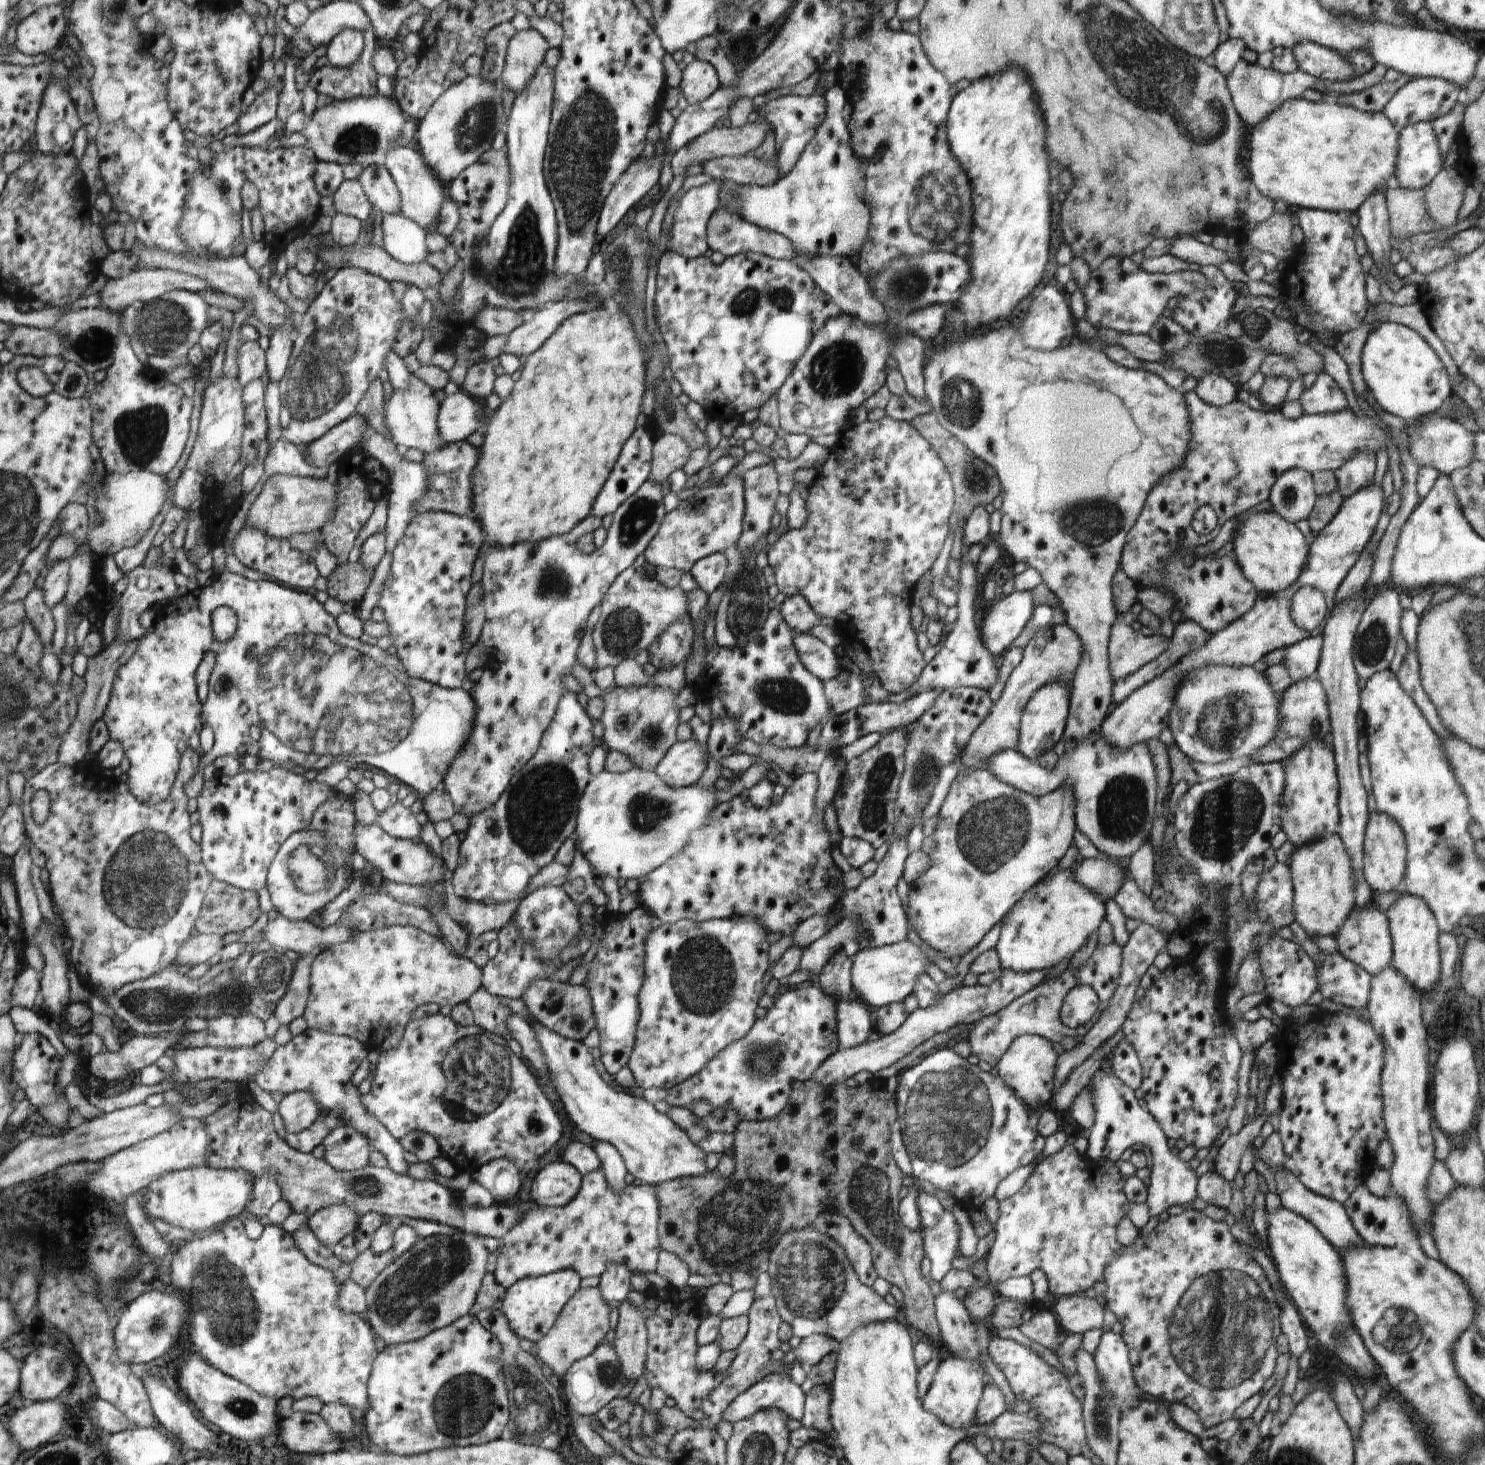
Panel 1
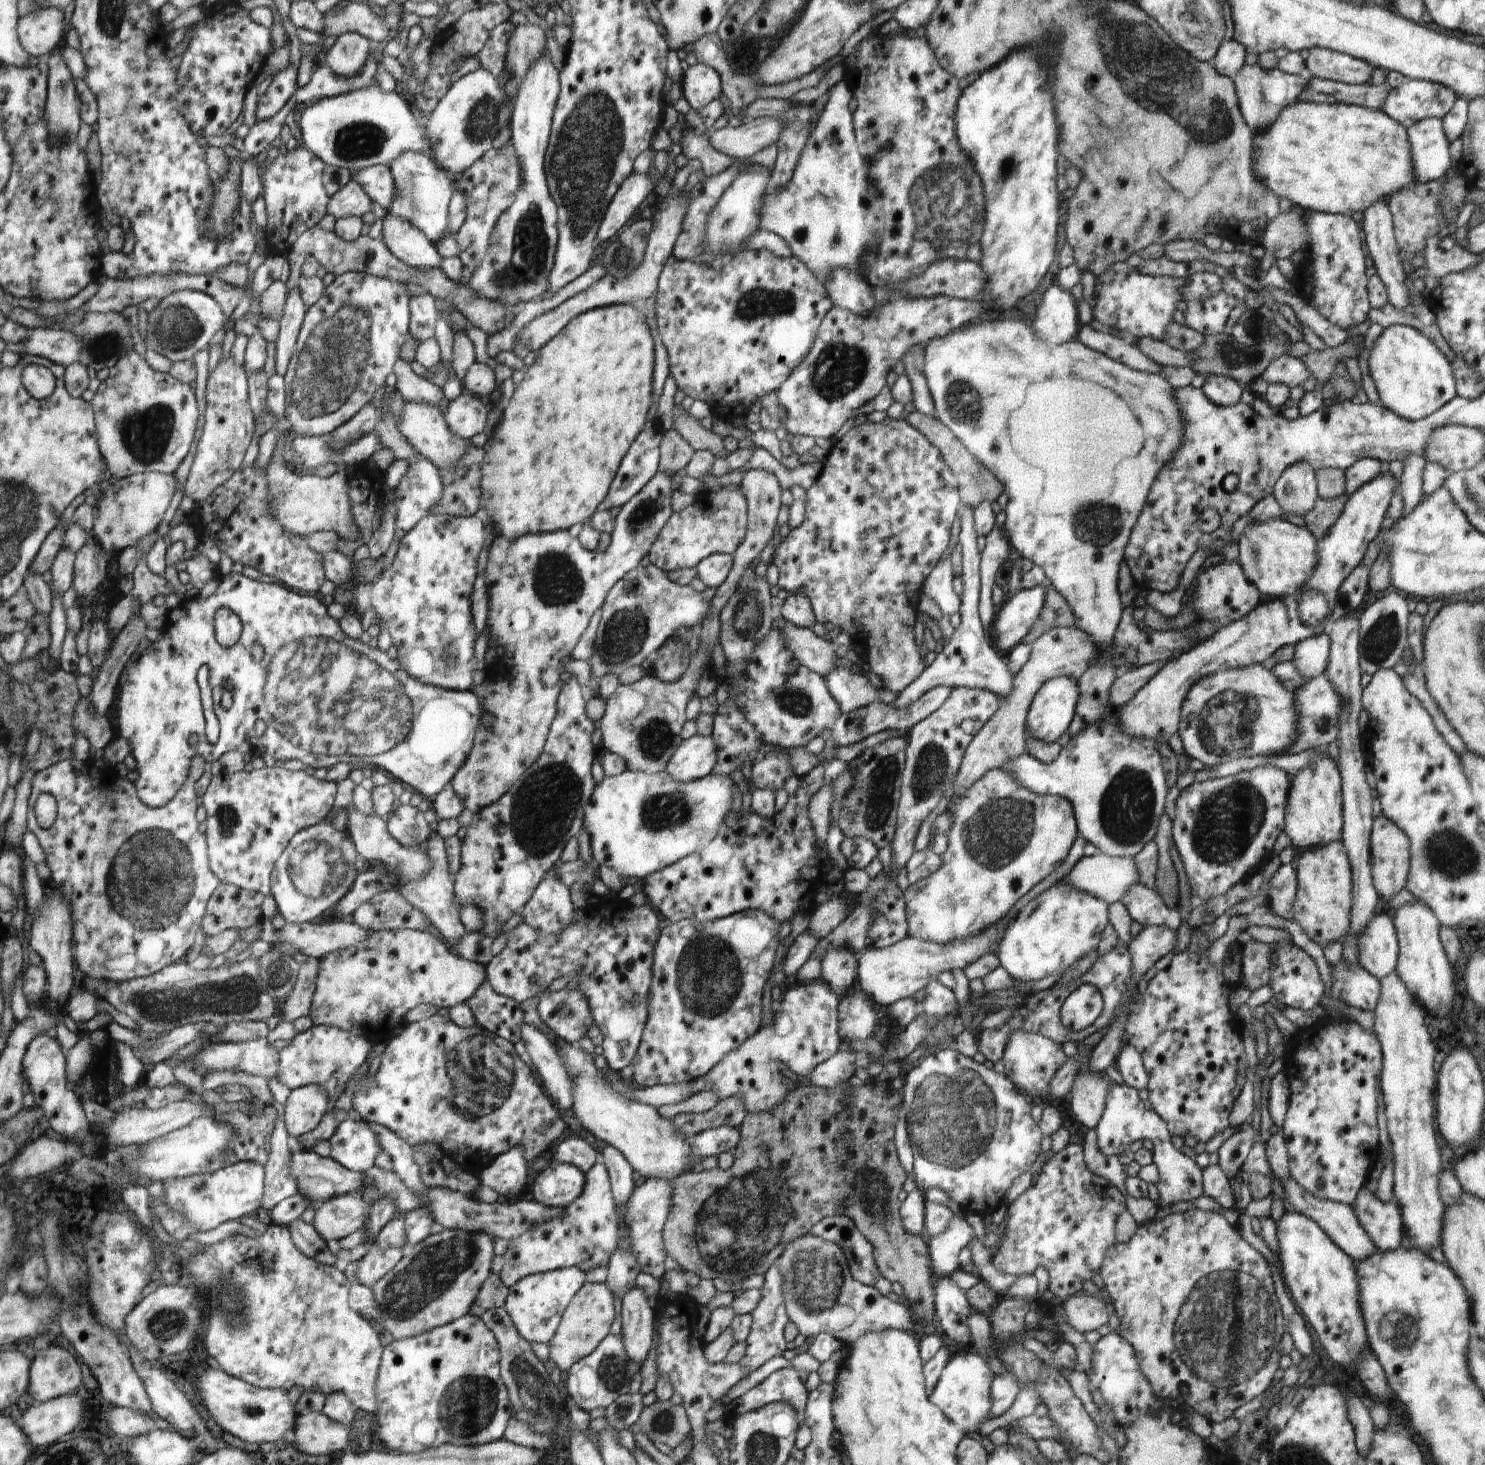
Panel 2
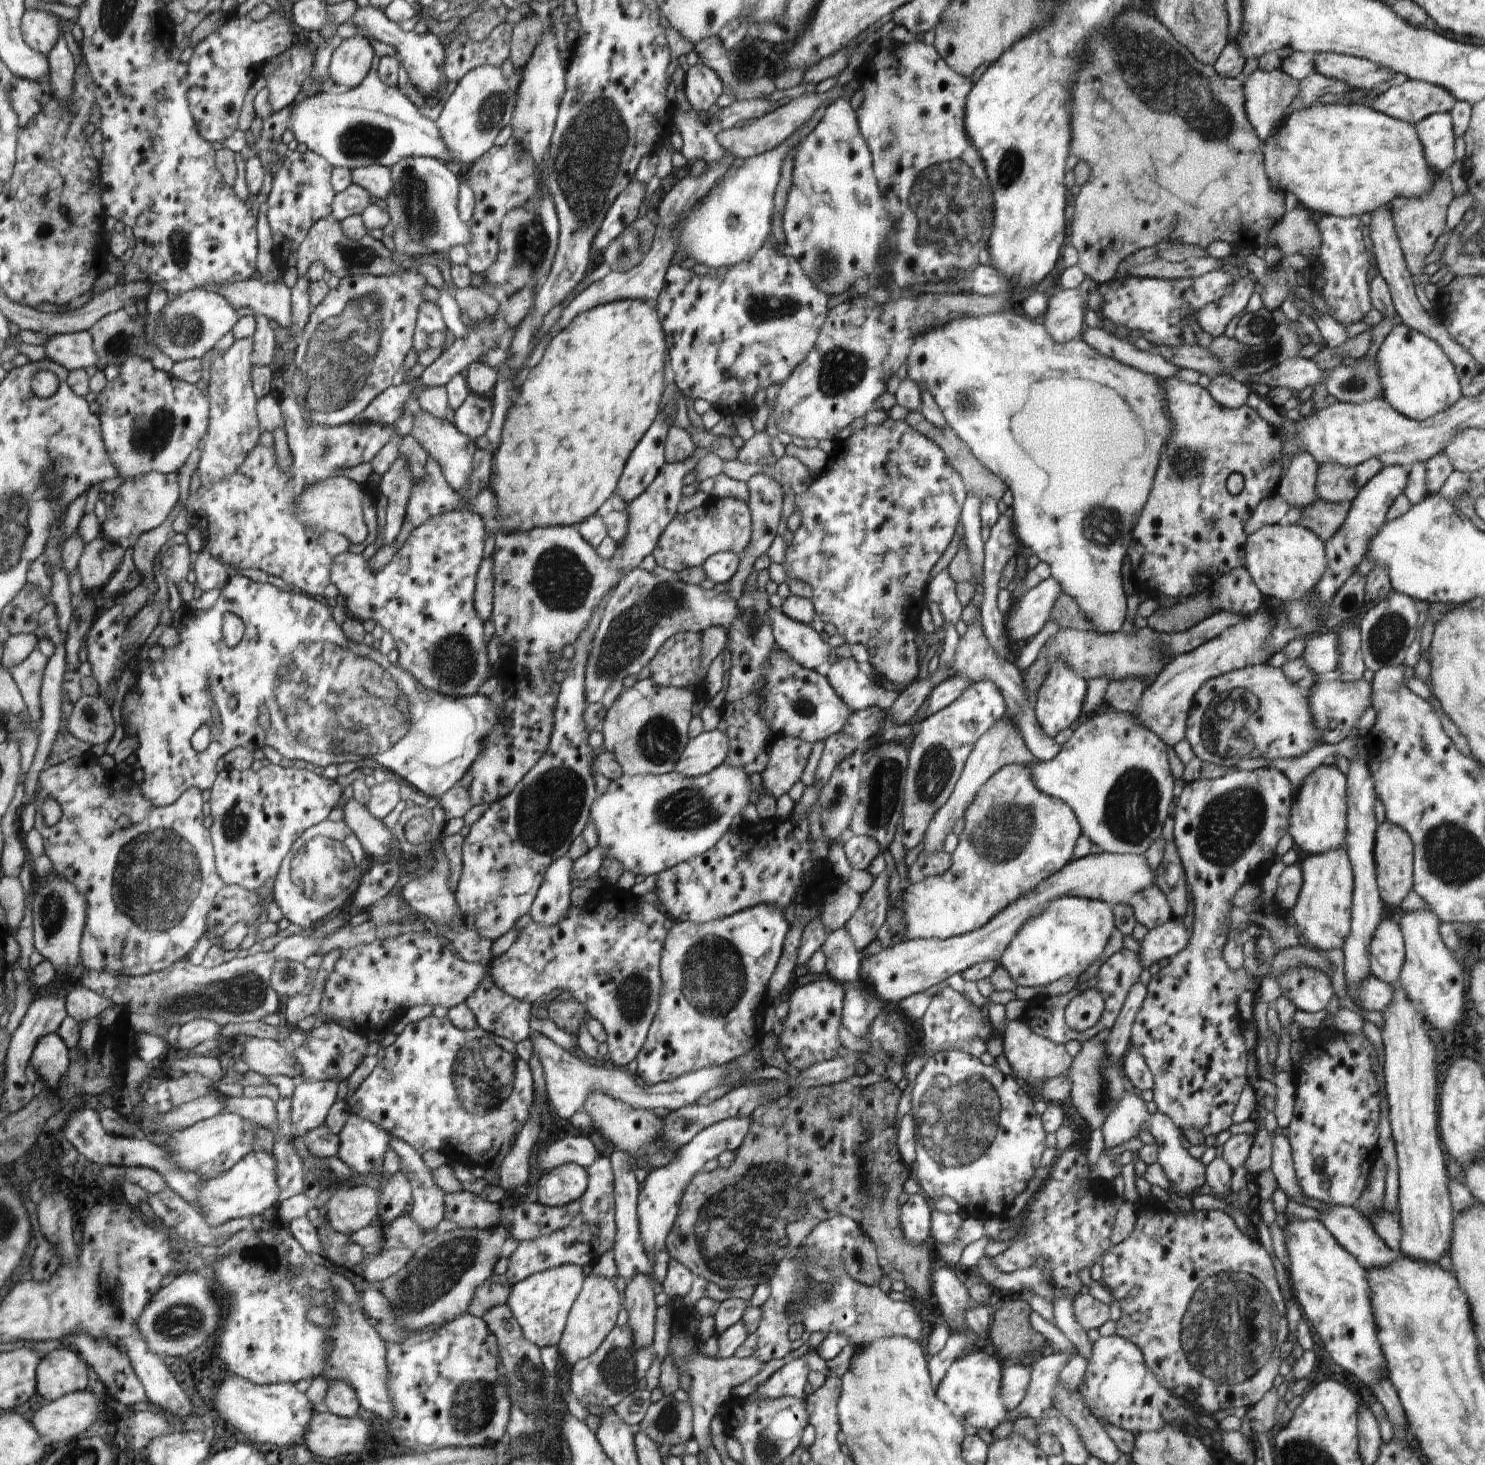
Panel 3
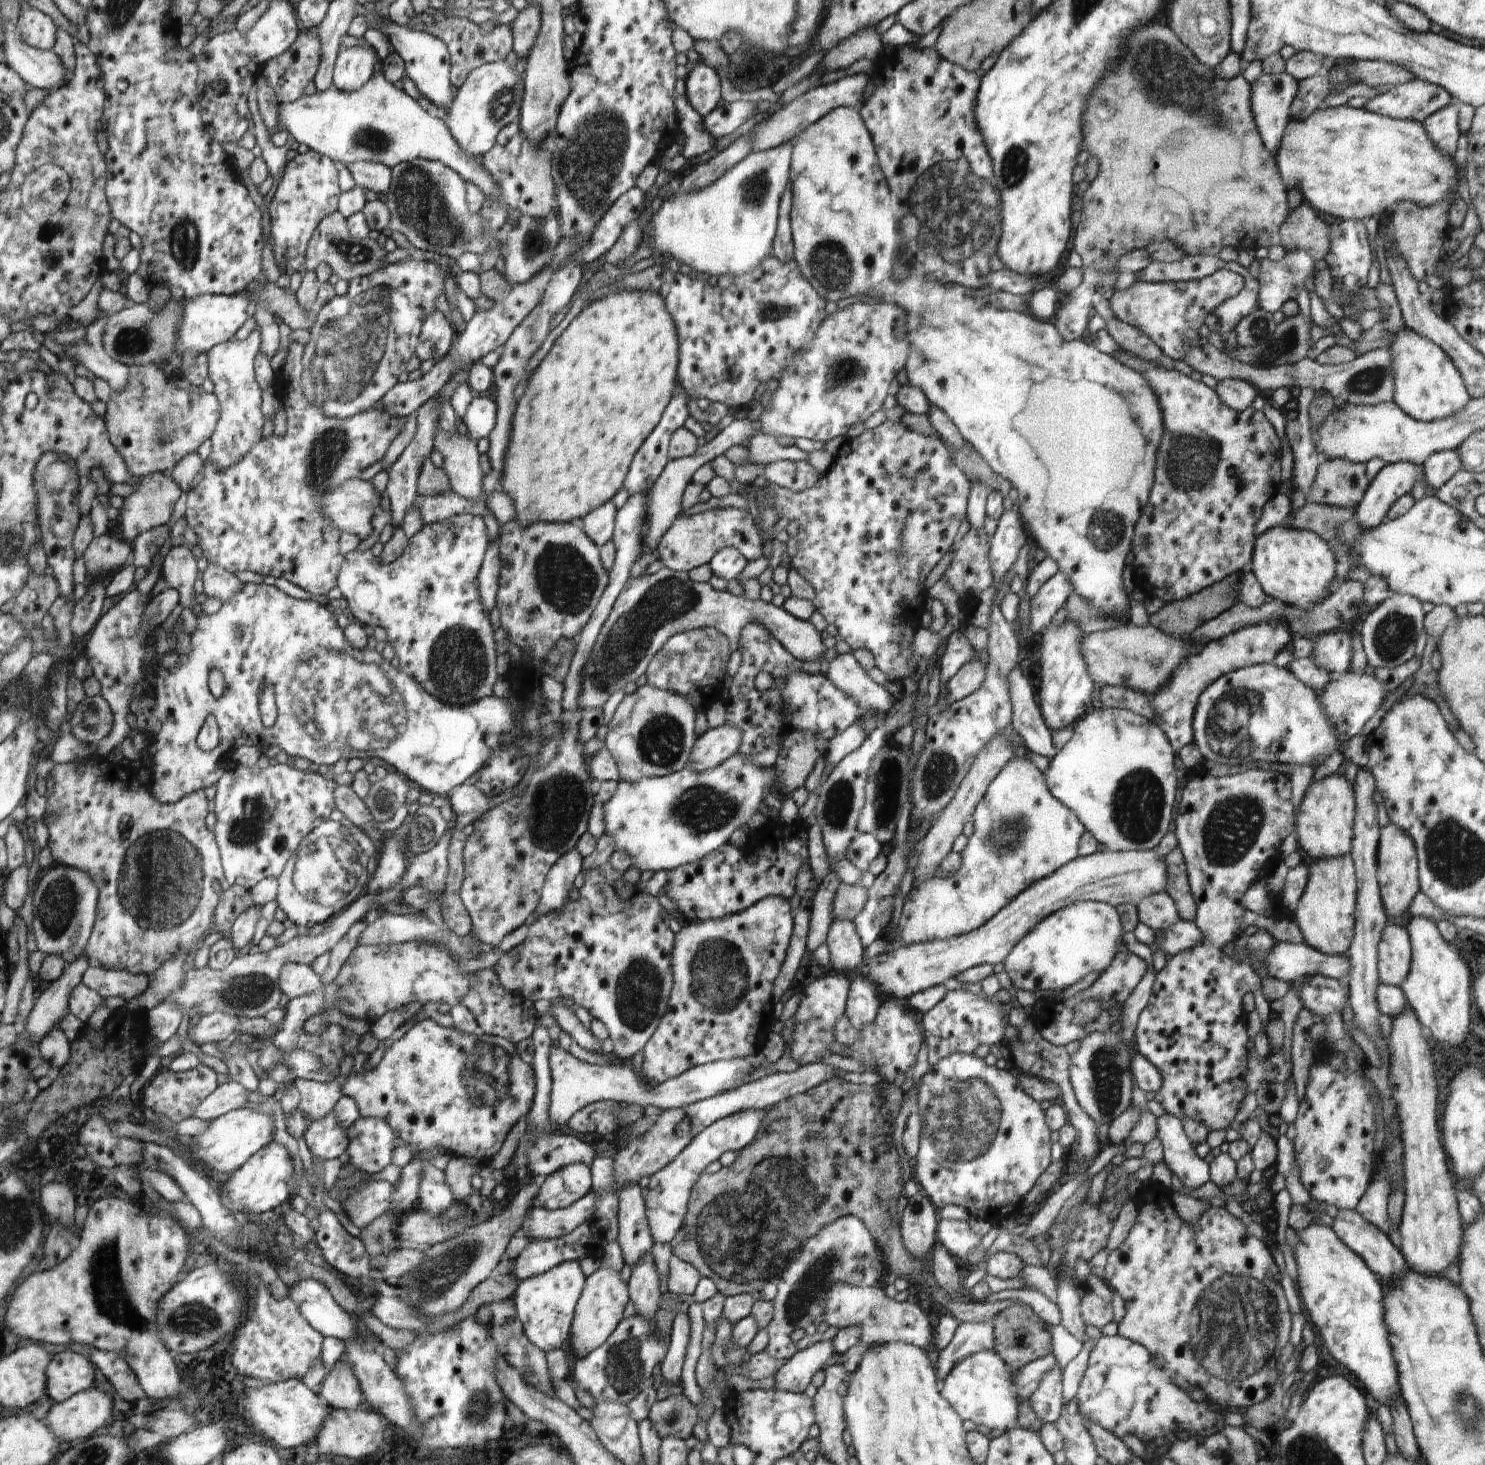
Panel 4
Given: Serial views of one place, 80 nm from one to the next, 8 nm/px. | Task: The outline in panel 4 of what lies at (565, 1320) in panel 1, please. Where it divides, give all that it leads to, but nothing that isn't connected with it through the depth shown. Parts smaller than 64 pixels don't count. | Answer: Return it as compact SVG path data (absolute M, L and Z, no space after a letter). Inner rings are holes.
M598 1268L591 1276L588 1276L587 1287L584 1288L583 1298L579 1301L579 1307L575 1310L575 1318L572 1323L572 1350L578 1359L587 1356L602 1346L610 1334L616 1330L616 1326L623 1320L624 1308L631 1301L631 1292L628 1282L621 1278L620 1271L613 1268Z

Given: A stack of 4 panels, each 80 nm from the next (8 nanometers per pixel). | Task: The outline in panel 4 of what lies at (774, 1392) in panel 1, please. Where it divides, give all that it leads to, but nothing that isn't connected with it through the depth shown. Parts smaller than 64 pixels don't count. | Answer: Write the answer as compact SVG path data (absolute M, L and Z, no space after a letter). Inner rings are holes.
M822 1340L805 1350L797 1351L783 1367L780 1367L774 1389L783 1392L807 1392L814 1374L820 1370L824 1371L825 1363L834 1354L836 1352L832 1348L832 1340Z

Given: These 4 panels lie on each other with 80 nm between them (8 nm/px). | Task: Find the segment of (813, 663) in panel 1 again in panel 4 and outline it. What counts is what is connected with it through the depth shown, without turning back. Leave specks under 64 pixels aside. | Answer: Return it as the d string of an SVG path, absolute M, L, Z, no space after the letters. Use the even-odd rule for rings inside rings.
M665 567L656 573L629 579L590 650L590 658L583 671L579 706L582 710L604 708L606 700L616 690L624 692L628 683L644 680L650 660L664 647L668 638L678 633L714 626L728 636L730 650L735 652L739 649L744 628L752 622L762 624L797 660L820 660L825 655L827 648L816 628L809 621L795 618L783 607L777 608L761 599L750 601L728 591L714 590L708 583L699 584L692 580L688 572Z

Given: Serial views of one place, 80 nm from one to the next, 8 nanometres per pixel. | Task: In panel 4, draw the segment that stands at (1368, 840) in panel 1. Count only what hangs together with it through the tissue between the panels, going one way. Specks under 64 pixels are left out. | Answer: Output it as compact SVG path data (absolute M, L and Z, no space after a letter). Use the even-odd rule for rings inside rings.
M1390 823L1380 828L1379 836L1377 880L1385 914L1387 917L1394 919L1408 910L1408 906L1412 904L1412 898L1420 892L1417 853L1413 840L1394 824Z

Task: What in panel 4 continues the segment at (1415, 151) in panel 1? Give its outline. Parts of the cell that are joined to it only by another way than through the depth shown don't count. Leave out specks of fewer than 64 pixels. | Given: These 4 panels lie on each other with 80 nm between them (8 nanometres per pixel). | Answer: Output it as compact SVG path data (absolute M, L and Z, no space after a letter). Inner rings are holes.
M1453 102L1432 114L1423 123L1426 132L1432 138L1432 144L1436 144L1436 148L1446 152L1446 156L1450 158L1455 156L1458 140L1462 135L1458 123L1458 112L1460 112L1460 105Z

